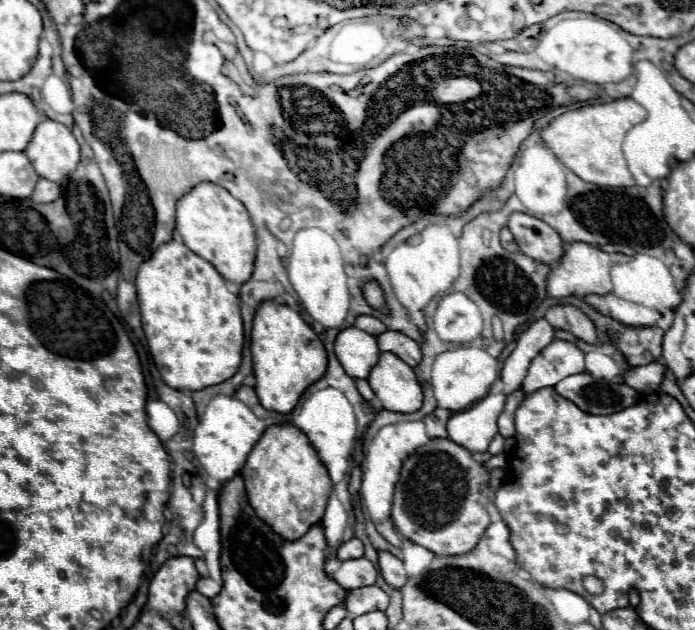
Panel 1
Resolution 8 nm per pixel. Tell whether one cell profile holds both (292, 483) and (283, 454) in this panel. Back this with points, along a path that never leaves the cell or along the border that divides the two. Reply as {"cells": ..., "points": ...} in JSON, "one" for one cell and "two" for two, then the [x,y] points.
{"cells":"one","points":[[294,469]]}

